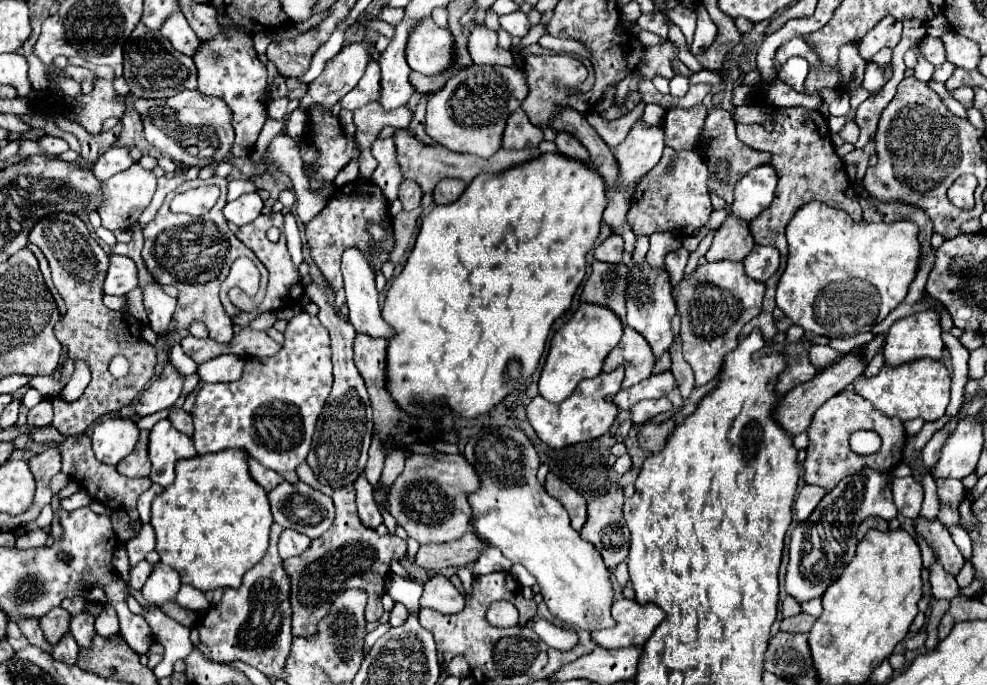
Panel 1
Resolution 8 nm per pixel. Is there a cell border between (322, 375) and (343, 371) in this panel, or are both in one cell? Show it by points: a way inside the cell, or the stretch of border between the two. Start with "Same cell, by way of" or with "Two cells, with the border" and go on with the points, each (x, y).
Two cells, with the border (308, 454), (318, 418), (322, 413), (328, 396), (331, 394), (334, 383), (330, 335), (317, 316)

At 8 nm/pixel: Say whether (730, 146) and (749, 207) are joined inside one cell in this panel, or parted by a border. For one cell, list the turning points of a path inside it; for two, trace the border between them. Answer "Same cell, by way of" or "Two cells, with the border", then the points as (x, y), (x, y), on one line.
Two cells, with the border (730, 206), (734, 201), (734, 190), (736, 184), (754, 168), (770, 163)

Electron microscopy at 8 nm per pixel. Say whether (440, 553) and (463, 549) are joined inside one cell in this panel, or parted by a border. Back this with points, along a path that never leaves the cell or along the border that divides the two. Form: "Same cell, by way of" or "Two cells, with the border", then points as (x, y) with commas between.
Same cell, by way of (452, 554)

